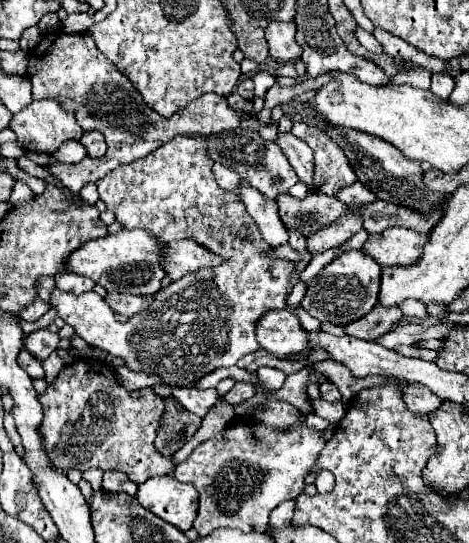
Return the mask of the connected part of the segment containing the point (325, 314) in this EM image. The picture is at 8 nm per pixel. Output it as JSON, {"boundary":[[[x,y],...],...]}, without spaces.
{"boundary":[[[351,249],[337,257],[337,261],[325,265],[309,283],[307,293],[301,301],[303,309],[319,319],[319,321],[331,321],[335,325],[347,325],[351,321],[357,321],[365,313],[369,313],[377,305],[377,293],[379,293],[379,279],[381,279],[381,267],[375,259],[367,257],[361,249]]]}

